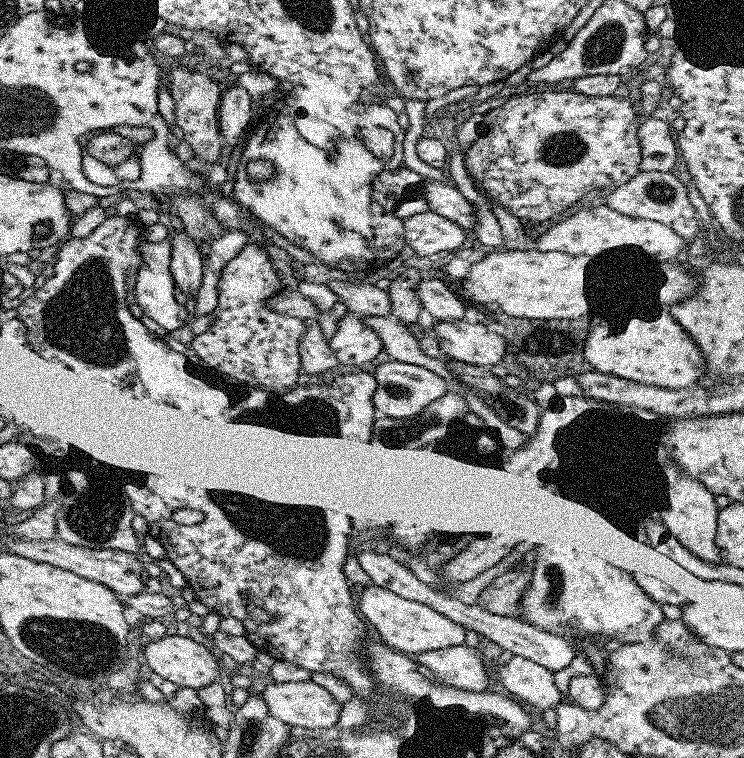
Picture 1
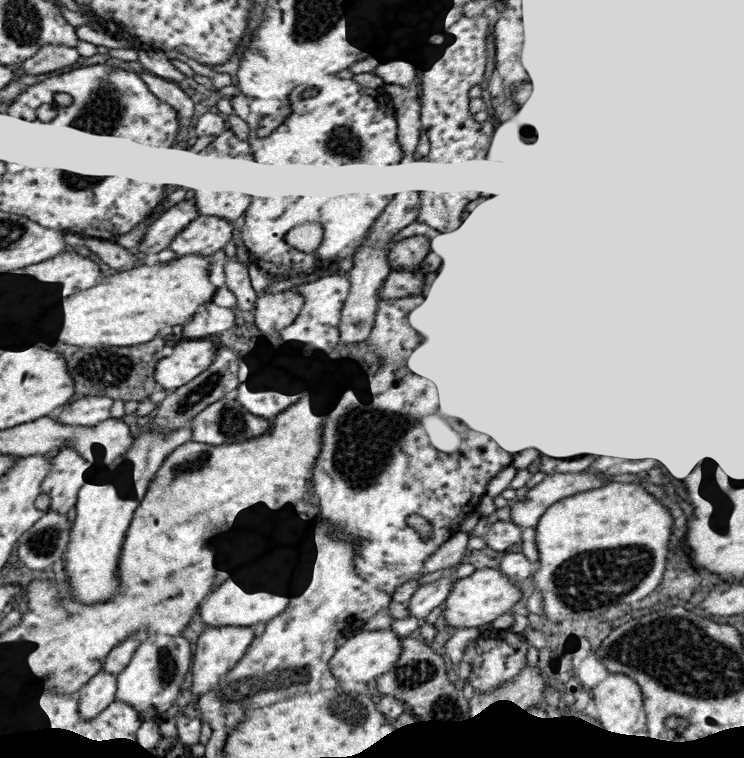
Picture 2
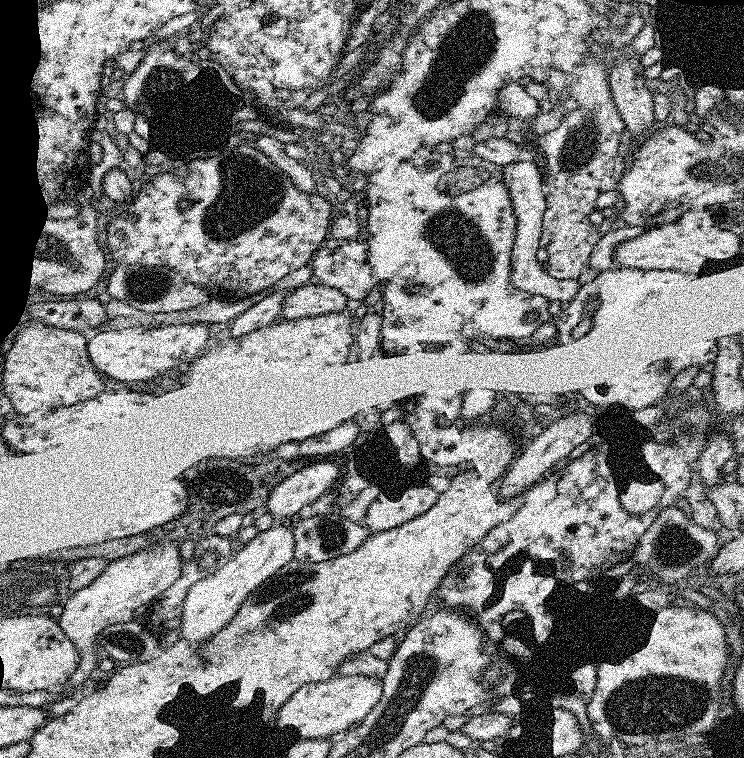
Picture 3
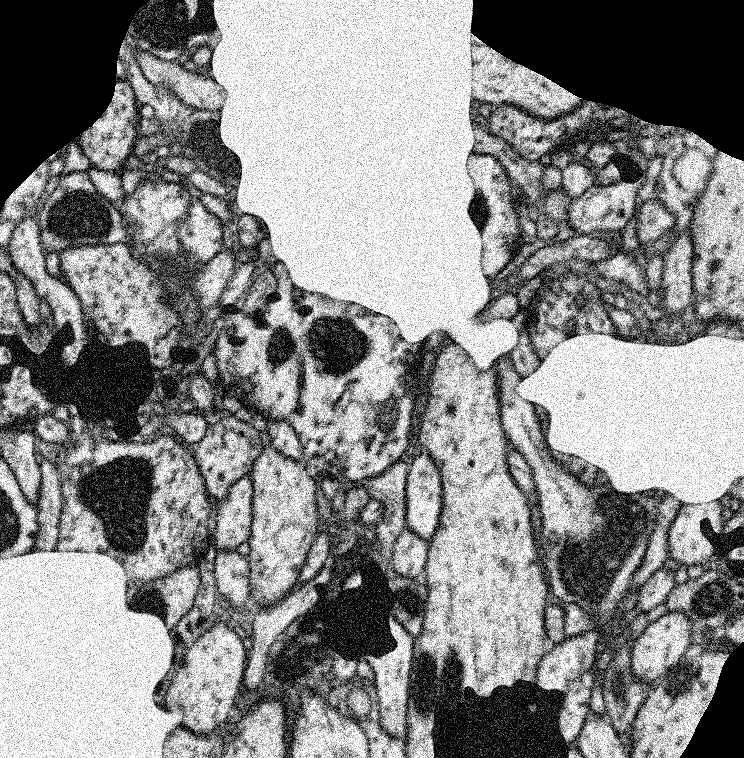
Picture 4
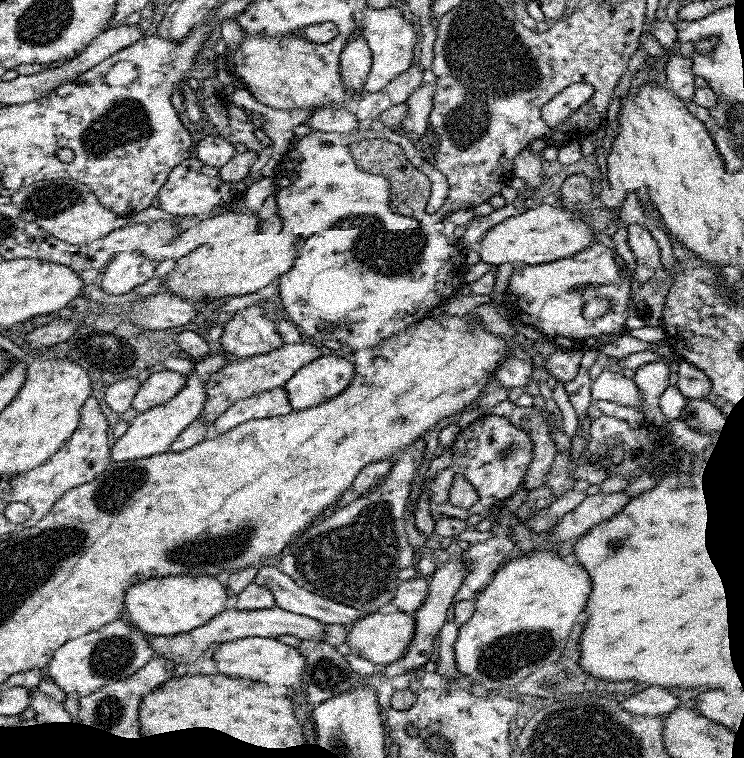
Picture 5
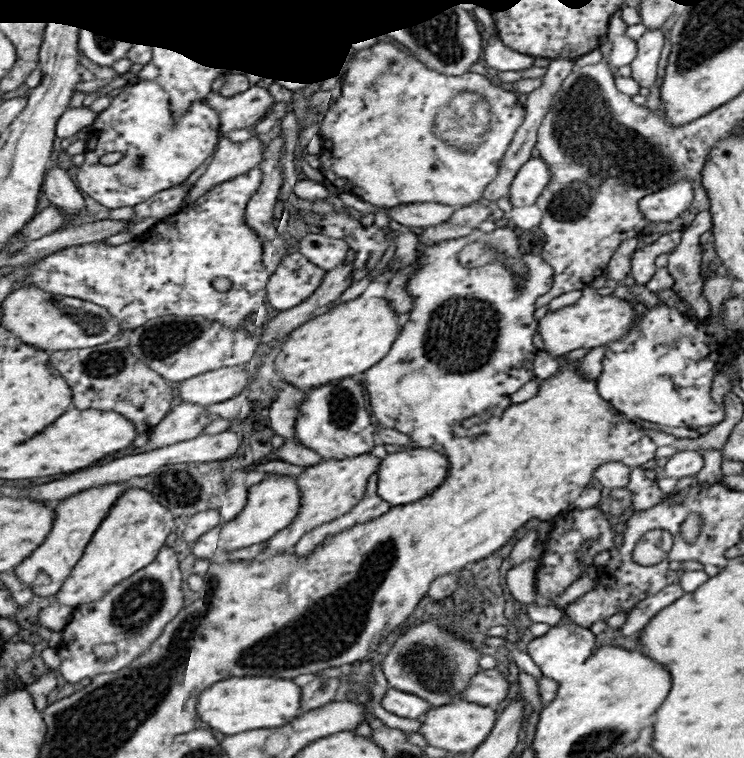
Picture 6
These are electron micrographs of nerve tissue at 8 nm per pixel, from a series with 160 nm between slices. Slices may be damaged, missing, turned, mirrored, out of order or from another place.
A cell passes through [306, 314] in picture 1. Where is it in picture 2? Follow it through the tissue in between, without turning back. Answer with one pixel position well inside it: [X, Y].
[399, 284]

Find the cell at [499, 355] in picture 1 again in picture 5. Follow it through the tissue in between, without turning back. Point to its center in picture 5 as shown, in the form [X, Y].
[161, 386]

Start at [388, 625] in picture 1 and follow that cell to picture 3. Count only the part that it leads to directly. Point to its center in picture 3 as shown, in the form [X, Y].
[313, 712]

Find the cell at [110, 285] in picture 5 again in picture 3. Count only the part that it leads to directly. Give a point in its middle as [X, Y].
[260, 315]

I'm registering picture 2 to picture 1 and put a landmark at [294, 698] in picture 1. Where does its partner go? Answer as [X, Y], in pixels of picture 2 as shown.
[391, 646]

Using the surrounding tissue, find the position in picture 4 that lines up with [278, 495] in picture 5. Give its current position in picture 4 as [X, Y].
[506, 574]

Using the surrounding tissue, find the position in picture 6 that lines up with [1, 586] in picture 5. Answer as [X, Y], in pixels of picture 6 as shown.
[85, 730]

